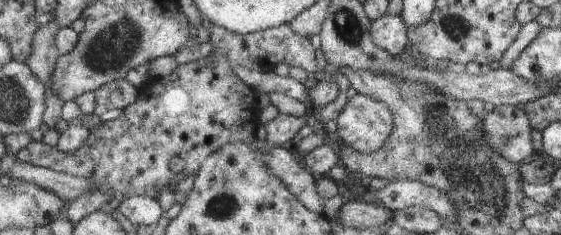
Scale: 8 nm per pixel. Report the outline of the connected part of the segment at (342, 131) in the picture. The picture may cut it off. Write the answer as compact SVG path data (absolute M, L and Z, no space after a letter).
M357 93L347 100L336 122L338 144L347 144L361 154L371 154L371 152L381 150L396 131L396 120L393 117L392 109L383 100L375 100L373 96L365 94Z

